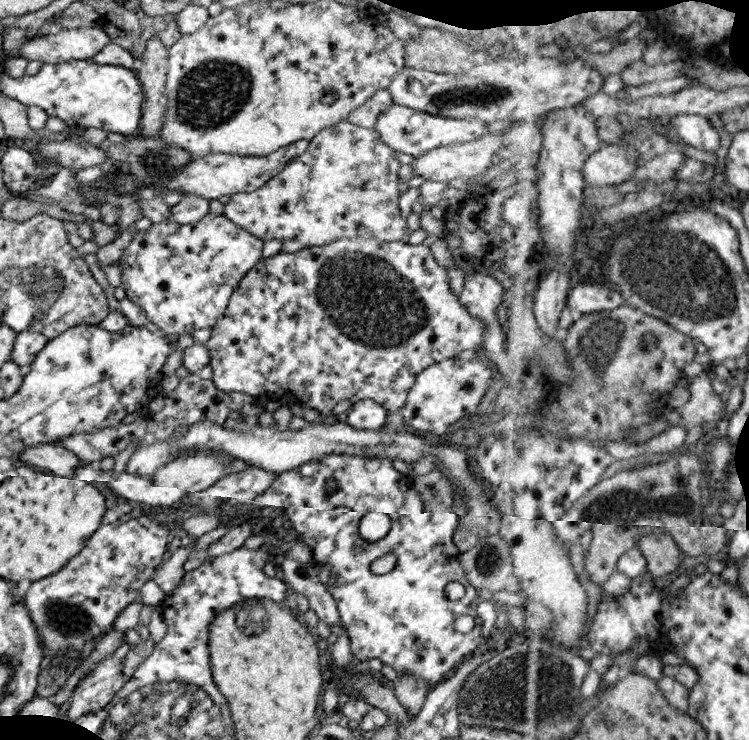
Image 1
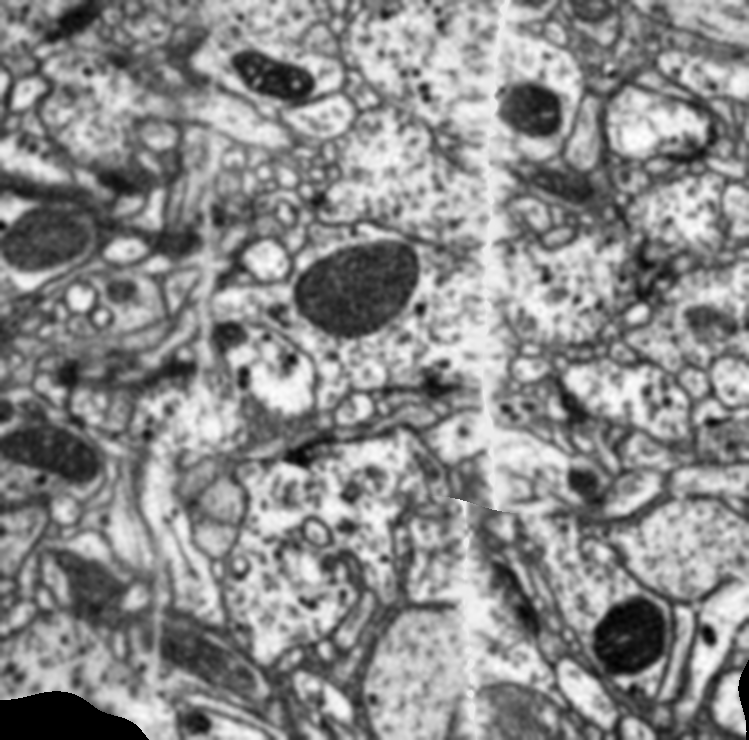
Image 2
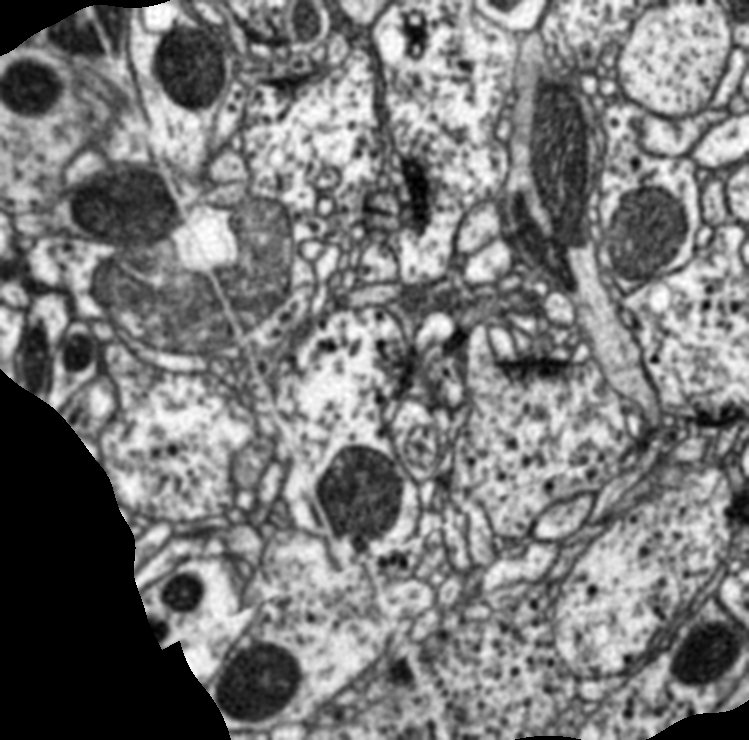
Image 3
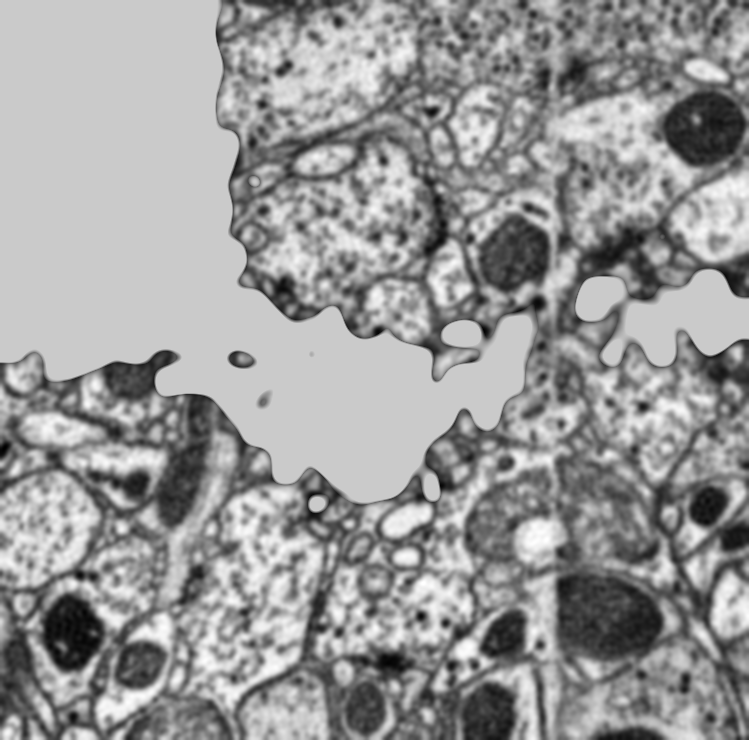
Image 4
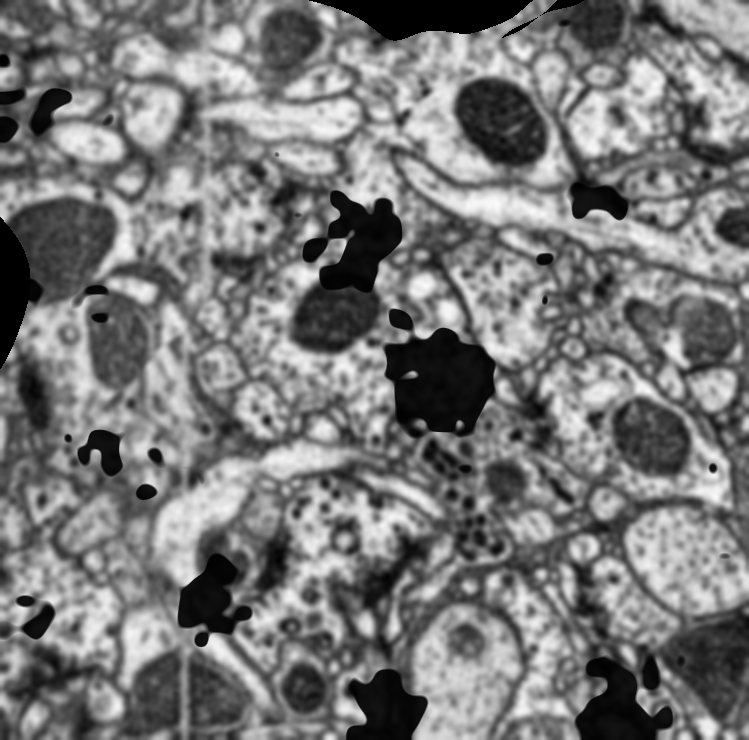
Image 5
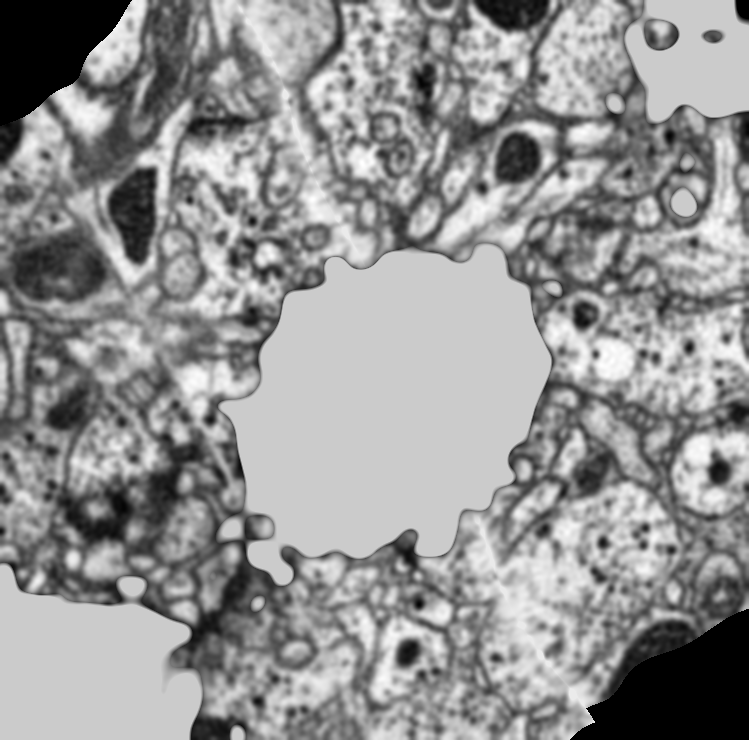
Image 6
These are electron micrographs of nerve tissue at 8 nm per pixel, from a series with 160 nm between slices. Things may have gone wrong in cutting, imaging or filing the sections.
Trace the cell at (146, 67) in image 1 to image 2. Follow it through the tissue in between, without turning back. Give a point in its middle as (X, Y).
(585, 151)

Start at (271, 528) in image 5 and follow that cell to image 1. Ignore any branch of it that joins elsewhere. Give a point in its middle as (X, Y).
(434, 489)

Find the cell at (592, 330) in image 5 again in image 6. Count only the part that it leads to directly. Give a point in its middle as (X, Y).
(716, 254)

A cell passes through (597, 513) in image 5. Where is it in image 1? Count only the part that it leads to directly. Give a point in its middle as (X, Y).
(62, 463)

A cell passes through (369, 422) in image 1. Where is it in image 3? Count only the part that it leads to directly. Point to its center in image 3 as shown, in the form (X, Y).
(377, 263)

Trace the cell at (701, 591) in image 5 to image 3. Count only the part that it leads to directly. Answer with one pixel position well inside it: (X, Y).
(678, 51)

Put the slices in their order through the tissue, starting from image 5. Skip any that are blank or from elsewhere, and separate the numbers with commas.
5, 1, 2, 6, 4, 3

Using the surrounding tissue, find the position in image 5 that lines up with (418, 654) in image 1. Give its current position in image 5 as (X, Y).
(299, 664)

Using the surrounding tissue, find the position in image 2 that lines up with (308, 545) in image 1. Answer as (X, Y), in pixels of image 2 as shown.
(392, 526)

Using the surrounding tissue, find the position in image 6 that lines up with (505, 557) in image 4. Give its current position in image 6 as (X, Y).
(174, 274)

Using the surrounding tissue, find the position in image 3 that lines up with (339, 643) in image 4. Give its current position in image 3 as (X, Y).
(353, 70)

